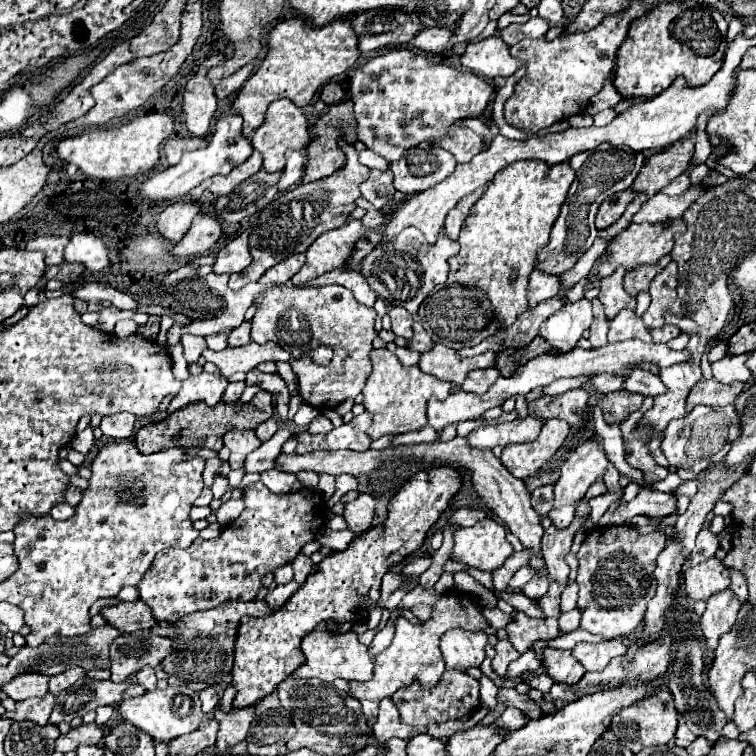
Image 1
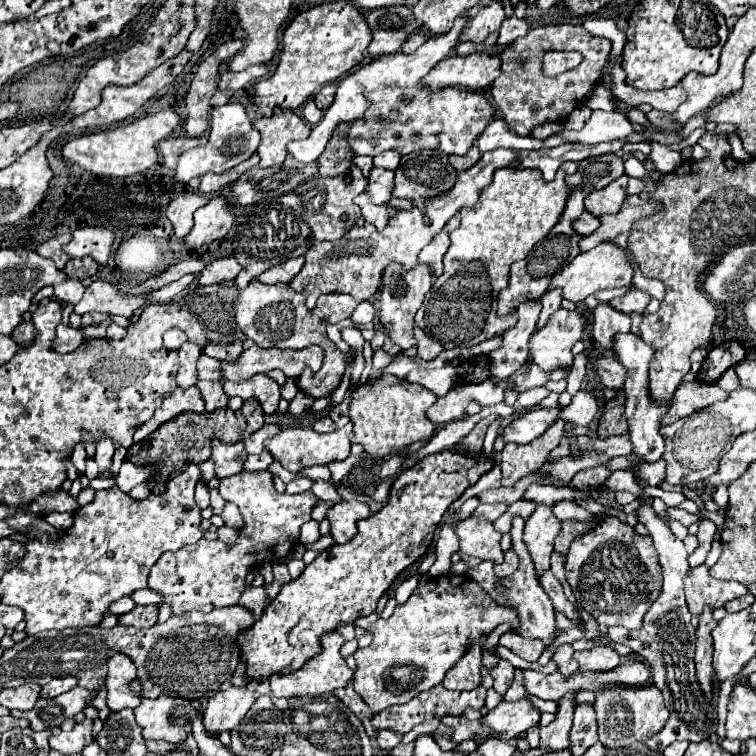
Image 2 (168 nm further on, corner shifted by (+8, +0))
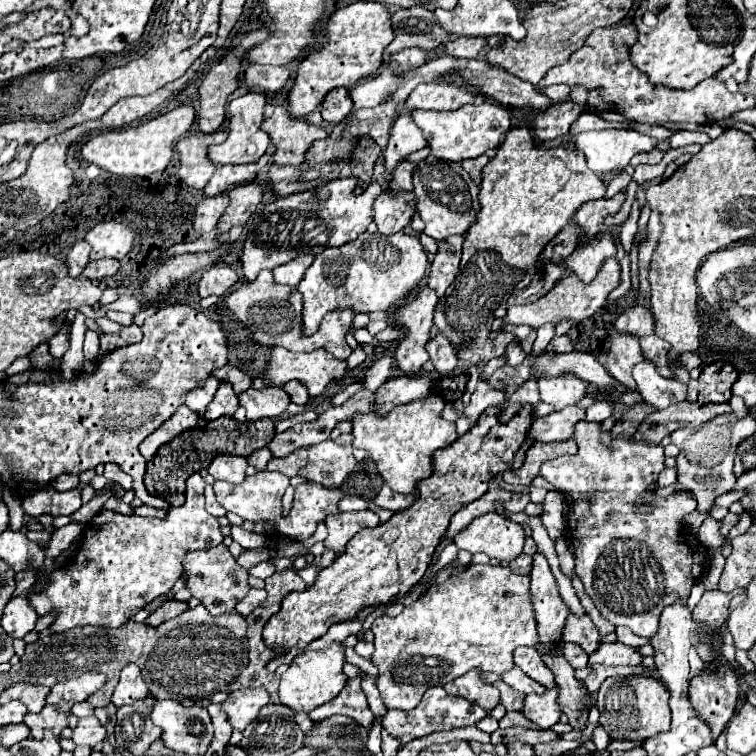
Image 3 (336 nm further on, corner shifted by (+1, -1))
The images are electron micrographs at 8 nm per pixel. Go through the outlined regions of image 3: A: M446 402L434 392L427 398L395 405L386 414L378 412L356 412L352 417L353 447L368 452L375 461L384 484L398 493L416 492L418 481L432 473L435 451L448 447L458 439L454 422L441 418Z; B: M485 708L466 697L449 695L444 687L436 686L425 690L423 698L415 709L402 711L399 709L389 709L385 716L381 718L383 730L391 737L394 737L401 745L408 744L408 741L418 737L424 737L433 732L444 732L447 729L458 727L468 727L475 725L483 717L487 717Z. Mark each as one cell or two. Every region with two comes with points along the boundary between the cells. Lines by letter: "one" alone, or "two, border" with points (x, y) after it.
A: one
B: one

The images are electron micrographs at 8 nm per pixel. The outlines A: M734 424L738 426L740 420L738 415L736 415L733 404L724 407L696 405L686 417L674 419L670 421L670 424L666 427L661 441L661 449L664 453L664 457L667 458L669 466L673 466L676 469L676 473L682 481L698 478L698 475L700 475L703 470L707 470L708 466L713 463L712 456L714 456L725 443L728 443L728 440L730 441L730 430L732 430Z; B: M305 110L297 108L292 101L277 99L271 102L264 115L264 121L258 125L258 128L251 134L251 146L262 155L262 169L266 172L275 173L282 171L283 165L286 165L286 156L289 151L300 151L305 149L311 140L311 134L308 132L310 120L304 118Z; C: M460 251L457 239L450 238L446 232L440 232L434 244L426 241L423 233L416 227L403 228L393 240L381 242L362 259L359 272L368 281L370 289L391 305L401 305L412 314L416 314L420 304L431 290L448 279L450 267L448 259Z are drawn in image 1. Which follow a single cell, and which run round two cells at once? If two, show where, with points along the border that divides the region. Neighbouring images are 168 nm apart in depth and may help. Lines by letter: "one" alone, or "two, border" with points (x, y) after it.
A: one
B: one
C: one

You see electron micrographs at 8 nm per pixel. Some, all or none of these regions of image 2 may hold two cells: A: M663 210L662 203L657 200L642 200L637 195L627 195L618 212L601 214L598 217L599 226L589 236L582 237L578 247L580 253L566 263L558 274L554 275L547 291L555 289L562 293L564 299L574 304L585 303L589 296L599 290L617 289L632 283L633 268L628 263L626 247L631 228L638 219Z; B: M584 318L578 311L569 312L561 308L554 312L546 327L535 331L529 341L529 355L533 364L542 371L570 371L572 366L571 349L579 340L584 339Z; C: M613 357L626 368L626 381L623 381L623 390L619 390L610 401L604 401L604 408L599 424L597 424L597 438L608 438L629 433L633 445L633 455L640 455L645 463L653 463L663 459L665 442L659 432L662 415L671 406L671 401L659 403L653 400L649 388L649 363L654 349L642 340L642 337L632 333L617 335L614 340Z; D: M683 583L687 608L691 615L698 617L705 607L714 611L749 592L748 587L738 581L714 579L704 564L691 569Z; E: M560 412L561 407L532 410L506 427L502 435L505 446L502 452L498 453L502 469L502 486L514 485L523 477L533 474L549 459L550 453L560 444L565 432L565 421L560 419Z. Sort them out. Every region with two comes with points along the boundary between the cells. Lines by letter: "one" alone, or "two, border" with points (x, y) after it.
A: two, border (625, 246), (620, 247), (610, 241), (602, 241), (587, 251), (580, 253)
B: one
C: two, border (623, 390), (624, 416), (629, 432)
D: one
E: two, border (559, 419), (537, 438), (528, 443), (505, 443)

